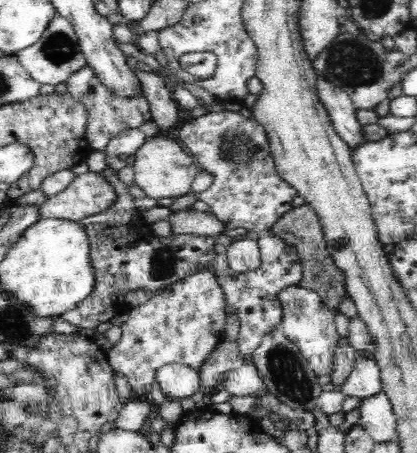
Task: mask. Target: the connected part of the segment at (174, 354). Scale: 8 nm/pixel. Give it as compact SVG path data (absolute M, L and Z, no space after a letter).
M197 272L167 285L147 302L128 309L129 317L122 324L122 337L108 350L108 361L115 372L123 372L132 388L133 398L141 398L151 387L159 367L183 363L200 371L203 362L224 340L227 313L225 293L215 273Z

